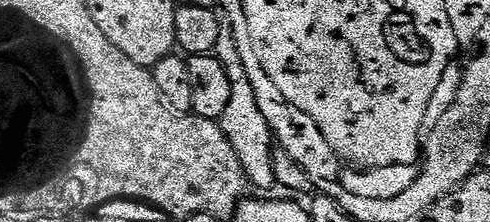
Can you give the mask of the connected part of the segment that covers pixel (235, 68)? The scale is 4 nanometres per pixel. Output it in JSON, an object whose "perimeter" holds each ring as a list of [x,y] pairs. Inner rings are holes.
{"perimeter":[[[226,18],[219,20],[219,32],[217,33],[217,45],[214,56],[225,65],[225,73],[229,73],[229,85],[233,90],[229,96],[229,106],[217,122],[225,133],[229,145],[233,145],[233,153],[237,153],[237,161],[241,161],[241,169],[245,173],[248,184],[255,187],[256,192],[271,193],[276,190],[277,184],[273,173],[273,153],[277,150],[273,142],[273,136],[269,129],[269,121],[265,121],[265,113],[261,113],[261,105],[257,105],[257,93],[253,91],[253,85],[249,81],[249,75],[245,71],[245,63],[241,61],[241,55],[237,49],[237,41],[234,39],[233,25]]]}

